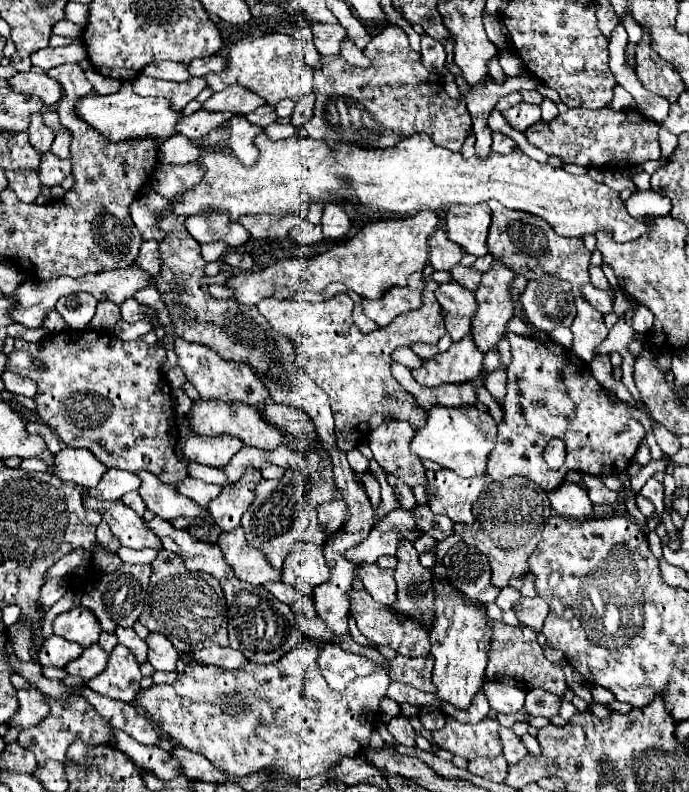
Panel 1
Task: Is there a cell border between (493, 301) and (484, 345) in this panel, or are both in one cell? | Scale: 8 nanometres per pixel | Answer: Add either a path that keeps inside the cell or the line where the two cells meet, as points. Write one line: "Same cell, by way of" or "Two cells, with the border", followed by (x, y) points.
Same cell, by way of (490, 331)

